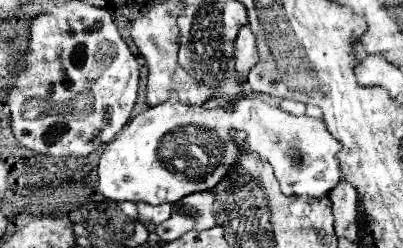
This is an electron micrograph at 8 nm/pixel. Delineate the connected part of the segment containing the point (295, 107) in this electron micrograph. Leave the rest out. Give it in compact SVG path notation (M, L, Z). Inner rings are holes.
M282 99L282 101L280 101L280 107L282 107L284 111L288 111L290 115L304 115L304 111L306 111L306 105L304 105L304 103L290 101L290 99Z

